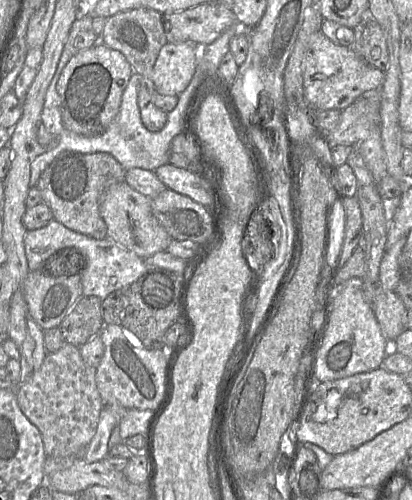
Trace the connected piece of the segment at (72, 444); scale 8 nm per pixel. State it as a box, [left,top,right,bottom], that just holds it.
[17,344,104,458]

